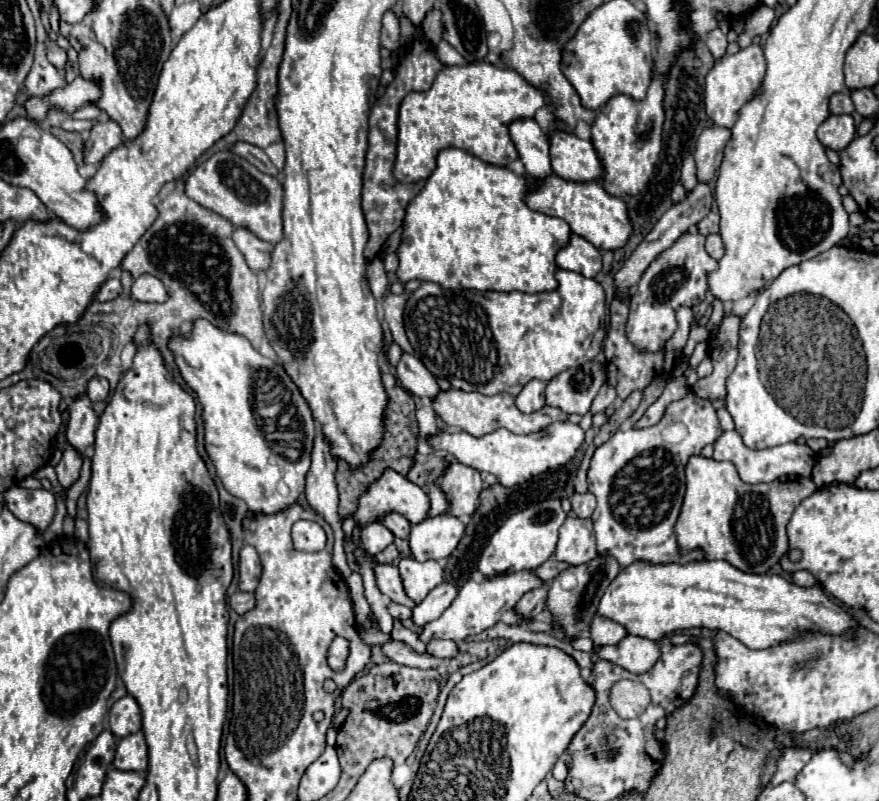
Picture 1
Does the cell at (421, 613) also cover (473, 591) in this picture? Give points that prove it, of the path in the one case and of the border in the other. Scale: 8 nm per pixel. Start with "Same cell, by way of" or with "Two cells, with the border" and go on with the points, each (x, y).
Two cells, with the border (424, 627), (428, 622), (436, 620), (436, 618), (439, 618), (444, 613), (444, 610), (456, 598), (459, 589)

